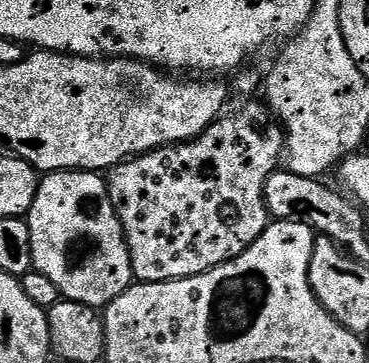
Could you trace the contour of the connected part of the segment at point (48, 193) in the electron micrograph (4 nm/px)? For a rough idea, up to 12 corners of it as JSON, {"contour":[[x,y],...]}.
{"contour":[[91,170],[37,183],[33,269],[104,308],[134,285],[131,252]]}

